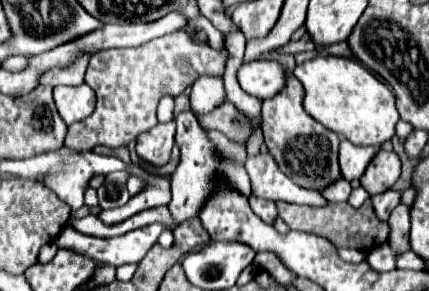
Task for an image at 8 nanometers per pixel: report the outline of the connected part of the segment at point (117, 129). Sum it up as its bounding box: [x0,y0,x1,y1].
[67,31,227,151]

